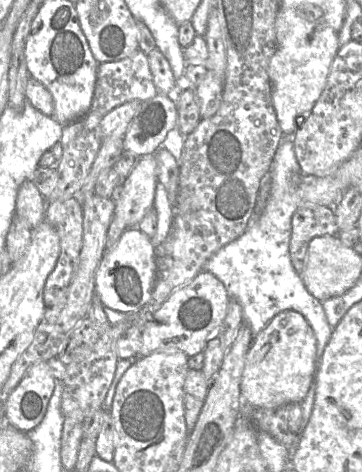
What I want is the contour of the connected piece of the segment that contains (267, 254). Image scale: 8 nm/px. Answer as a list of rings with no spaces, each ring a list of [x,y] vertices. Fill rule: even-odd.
[[[285,136],[275,152],[272,167],[270,169],[271,190],[265,208],[259,215],[255,214],[254,208],[253,216],[249,219],[249,226],[246,231],[237,239],[217,251],[205,264],[206,268],[203,268],[203,271],[209,271],[217,276],[225,285],[229,297],[239,302],[243,310],[244,321],[250,327],[253,337],[257,335],[274,316],[284,310],[294,310],[301,313],[312,327],[316,337],[315,376],[306,397],[301,403],[302,430],[304,430],[309,422],[314,406],[317,386],[317,370],[319,370],[319,364],[321,362],[324,349],[331,338],[333,328],[328,323],[322,302],[307,290],[301,276],[293,267],[290,258],[289,244],[292,217],[301,203],[300,173],[300,165],[295,154],[293,141],[291,137]]]

